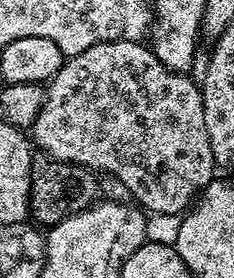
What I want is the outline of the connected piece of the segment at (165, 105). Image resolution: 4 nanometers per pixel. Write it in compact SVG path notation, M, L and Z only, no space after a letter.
M99 41L94 47L88 47L86 51L67 58L64 66L58 71L58 75L47 82L42 111L38 111L38 119L32 124L30 130L31 140L41 154L51 157L53 161L59 161L65 165L75 165L89 171L109 173L122 179L122 183L126 183L126 187L132 193L133 202L139 208L149 214L161 213L164 217L174 216L173 218L175 218L177 215L183 214L195 202L196 198L200 196L200 192L214 180L218 173L214 151L210 151L210 139L206 130L203 90L197 82L195 84L190 78L188 73L175 73L173 69L167 69L152 54L152 50L147 44L138 41Z

